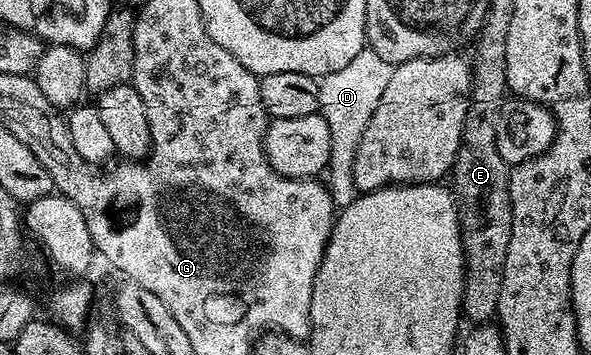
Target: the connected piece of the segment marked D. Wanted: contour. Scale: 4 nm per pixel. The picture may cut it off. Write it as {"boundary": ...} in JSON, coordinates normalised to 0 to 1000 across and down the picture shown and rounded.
{"boundary":[[[621,130],[609,152],[602,152],[602,163],[596,163],[596,175],[589,175],[589,186],[538,225],[538,315],[548,344],[555,344],[558,380],[558,442],[552,459],[548,515],[558,532],[567,589],[596,580],[599,555],[607,549],[599,518],[602,423],[609,411],[616,355],[623,355],[623,332],[629,332],[629,310],[636,310],[657,231],[663,231],[667,194],[668,183],[643,163],[643,152]]]}

